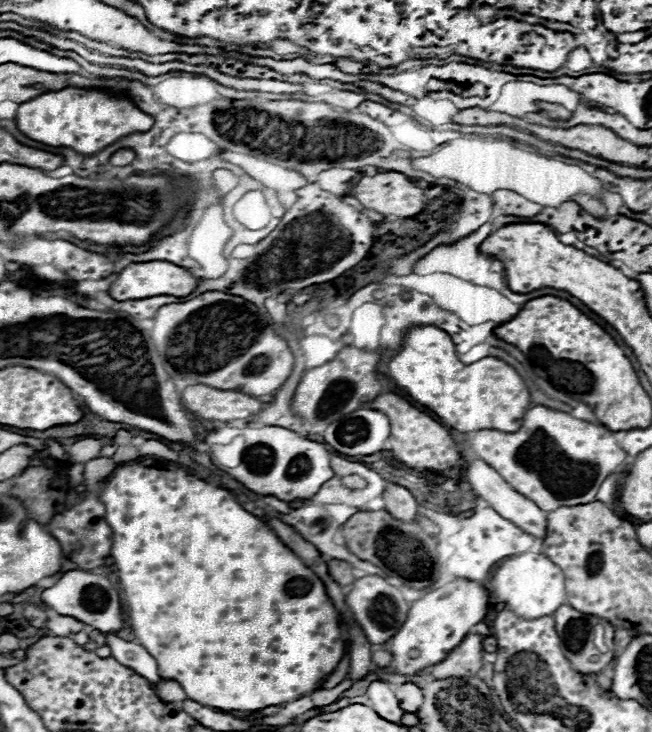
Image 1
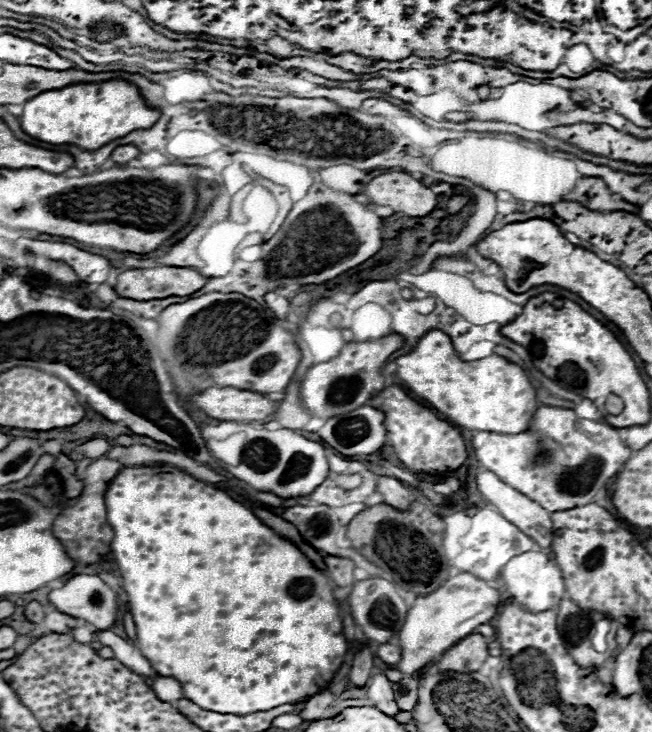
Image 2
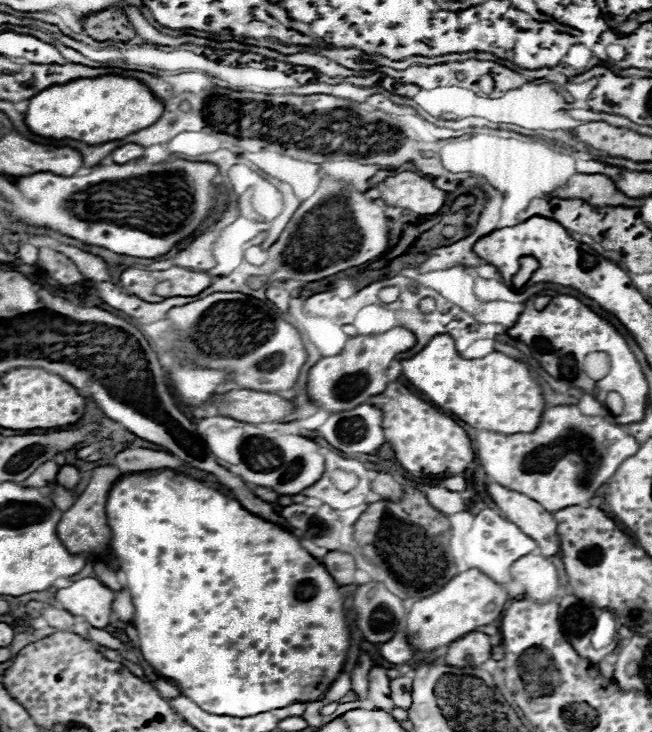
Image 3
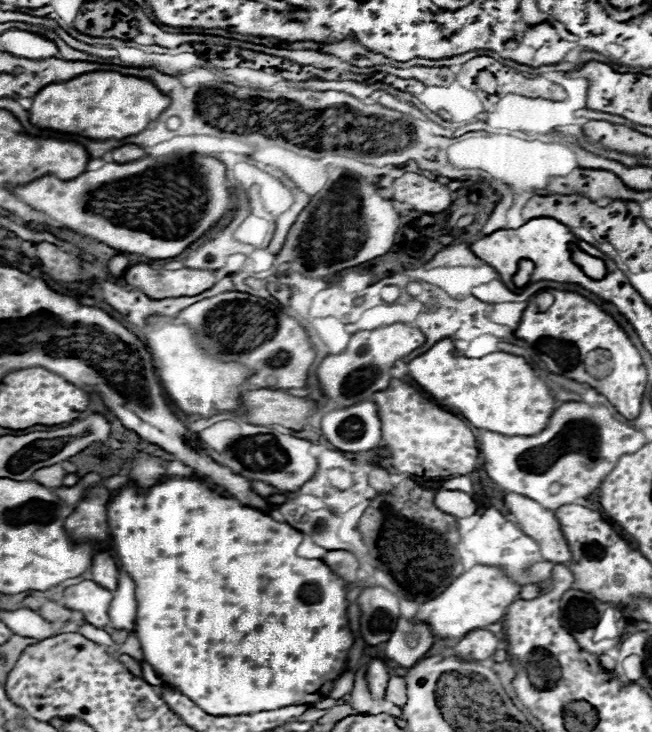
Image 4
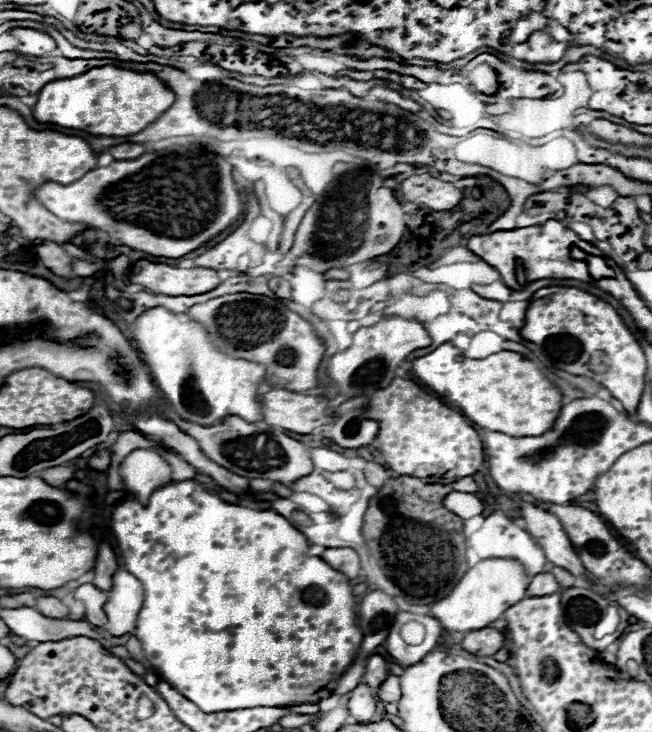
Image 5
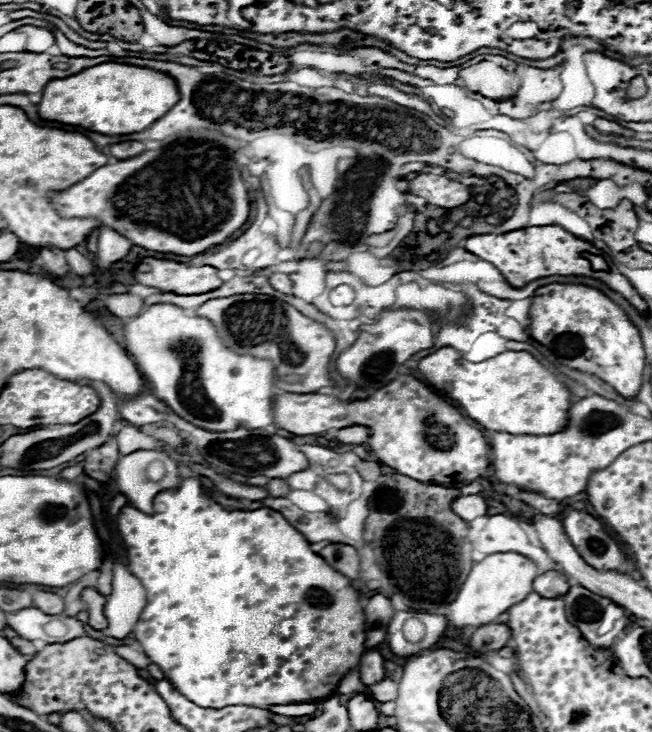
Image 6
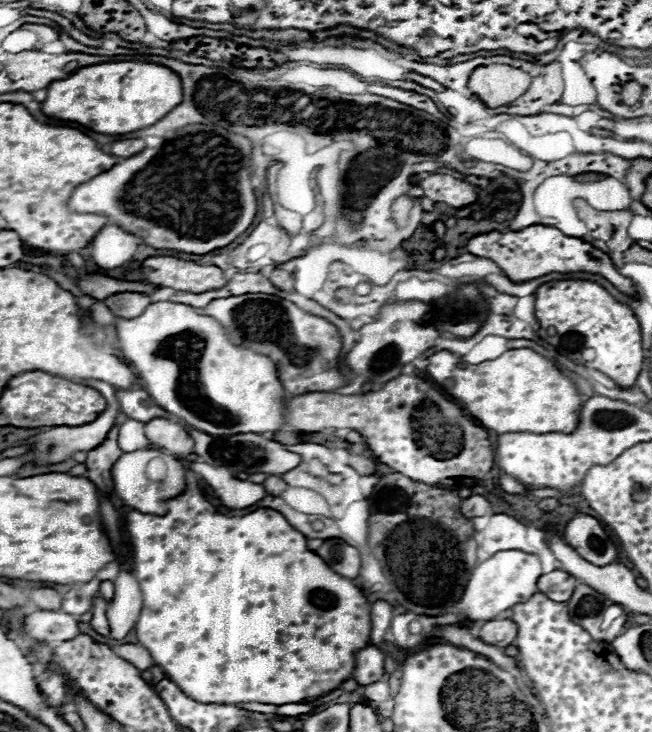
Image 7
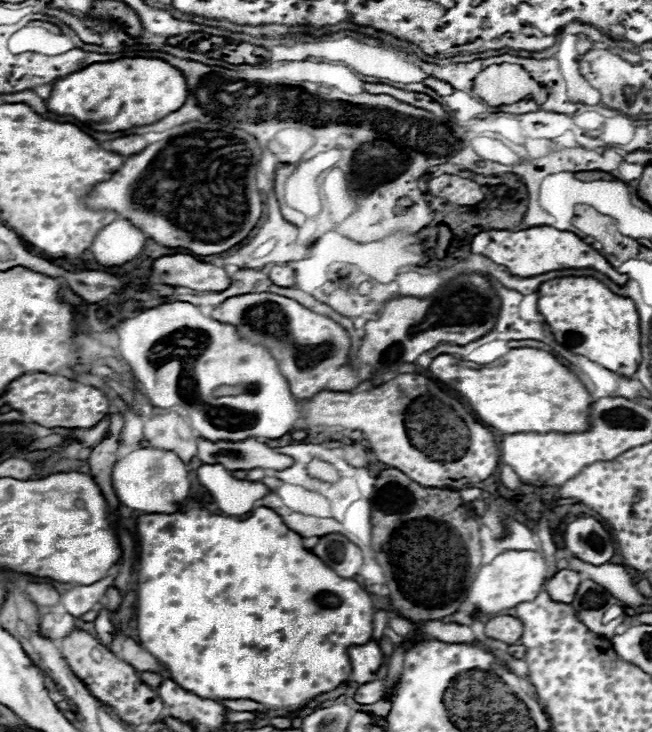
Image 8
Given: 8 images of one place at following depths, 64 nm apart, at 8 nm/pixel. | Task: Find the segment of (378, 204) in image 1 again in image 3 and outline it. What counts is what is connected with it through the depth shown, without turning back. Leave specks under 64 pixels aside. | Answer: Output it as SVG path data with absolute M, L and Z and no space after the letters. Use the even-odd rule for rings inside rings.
M400 172L388 176L376 186L380 200L388 206L398 206L414 214L436 214L446 198L446 192L432 186L430 180L416 176L414 172Z

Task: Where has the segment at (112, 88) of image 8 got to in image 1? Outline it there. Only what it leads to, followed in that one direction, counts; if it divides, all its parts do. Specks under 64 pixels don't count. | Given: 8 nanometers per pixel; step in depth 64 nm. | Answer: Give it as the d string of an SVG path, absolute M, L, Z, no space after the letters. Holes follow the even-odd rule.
M64 88L58 92L46 92L20 104L14 122L24 136L36 142L48 146L66 146L82 156L92 156L128 134L150 130L154 118L138 110L132 100L122 96L114 96L104 90Z

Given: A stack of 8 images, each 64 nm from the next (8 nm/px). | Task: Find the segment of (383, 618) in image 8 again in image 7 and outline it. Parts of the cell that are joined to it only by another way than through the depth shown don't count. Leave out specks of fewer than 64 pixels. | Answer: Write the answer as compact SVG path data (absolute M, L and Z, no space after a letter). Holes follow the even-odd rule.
M376 600L370 604L370 620L372 620L372 632L370 632L370 644L380 644L384 640L384 634L390 628L392 620L392 606L386 600Z

